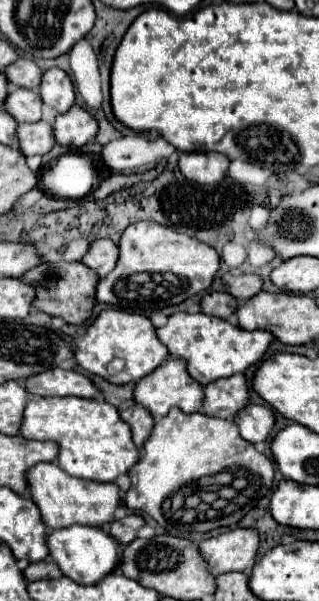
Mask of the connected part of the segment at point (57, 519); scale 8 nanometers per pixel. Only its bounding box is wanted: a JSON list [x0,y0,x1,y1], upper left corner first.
[27,463,119,529]

